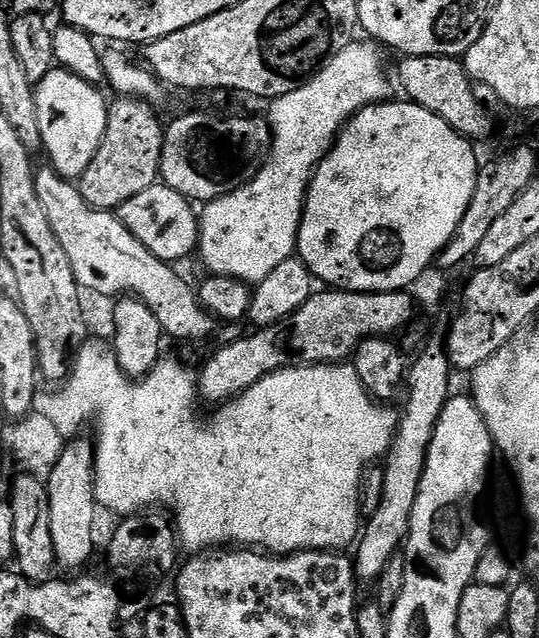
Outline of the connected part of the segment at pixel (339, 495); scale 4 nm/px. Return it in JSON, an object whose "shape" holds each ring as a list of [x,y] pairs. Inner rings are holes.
{"shape":[[[86,337],[85,343],[77,352],[77,357],[71,363],[69,377],[65,379],[58,394],[38,393],[35,398],[36,413],[47,416],[60,434],[77,436],[89,421],[97,425],[95,437],[95,453],[93,456],[93,487],[97,497],[98,507],[102,511],[110,510],[117,516],[132,516],[142,513],[146,508],[164,508],[171,515],[175,533],[179,539],[182,551],[190,550],[193,556],[208,552],[214,548],[260,548],[273,556],[295,554],[299,550],[327,550],[340,551],[345,545],[352,543],[358,537],[359,527],[363,522],[363,503],[361,500],[361,480],[367,473],[367,468],[380,463],[389,453],[389,445],[397,435],[398,411],[380,402],[374,402],[373,397],[363,388],[359,376],[349,364],[306,364],[304,366],[286,366],[283,370],[276,370],[268,374],[259,384],[247,388],[238,398],[224,403],[218,414],[209,418],[209,426],[205,426],[203,419],[197,415],[199,395],[197,392],[197,378],[181,362],[169,356],[162,357],[155,364],[152,372],[140,380],[126,376],[117,363],[117,353],[112,345],[101,338]]]}

